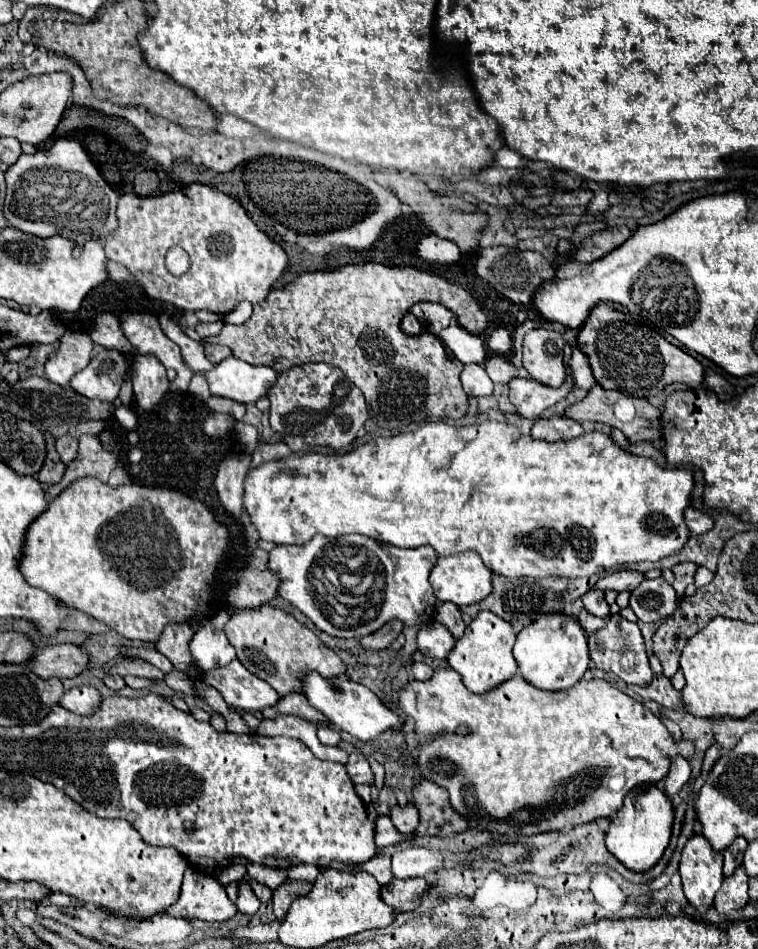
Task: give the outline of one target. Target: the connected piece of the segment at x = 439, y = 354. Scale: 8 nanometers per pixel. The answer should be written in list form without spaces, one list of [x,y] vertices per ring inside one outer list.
[[[381,263],[365,265],[345,265],[333,271],[311,271],[299,275],[295,281],[283,289],[273,289],[265,301],[253,307],[253,315],[243,325],[225,323],[217,337],[207,337],[209,343],[227,345],[233,357],[247,361],[251,365],[273,367],[275,371],[287,371],[293,365],[307,361],[321,361],[339,367],[363,393],[371,419],[377,427],[391,431],[405,431],[411,425],[425,423],[425,419],[461,419],[465,417],[469,397],[463,393],[459,383],[459,373],[463,363],[459,363],[443,345],[443,341],[429,331],[419,335],[407,335],[401,331],[401,319],[411,305],[419,301],[435,301],[451,309],[461,327],[469,333],[479,335],[487,315],[481,305],[459,285],[449,283],[439,275],[425,273],[415,267],[387,267]]]

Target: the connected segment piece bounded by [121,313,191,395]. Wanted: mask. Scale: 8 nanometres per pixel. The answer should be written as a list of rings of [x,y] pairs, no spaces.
[[[125,313],[121,315],[123,331],[127,339],[137,347],[137,351],[155,355],[165,367],[177,371],[177,379],[171,383],[173,395],[187,391],[191,381],[191,369],[181,359],[181,349],[161,331],[155,315],[149,313]]]

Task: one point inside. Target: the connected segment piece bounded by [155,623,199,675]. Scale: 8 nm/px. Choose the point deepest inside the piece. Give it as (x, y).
(174, 643)

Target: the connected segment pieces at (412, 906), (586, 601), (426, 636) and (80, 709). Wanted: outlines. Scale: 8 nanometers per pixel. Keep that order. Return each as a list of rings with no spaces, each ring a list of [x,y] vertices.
[[[393,879],[391,885],[381,889],[381,897],[387,905],[395,907],[397,911],[415,911],[423,895],[431,889],[431,883],[425,879]]]
[[[591,589],[581,597],[581,601],[583,601],[585,611],[589,611],[591,615],[597,615],[597,617],[607,617],[609,615],[609,605],[603,599],[603,591]]]
[[[431,623],[423,627],[417,633],[417,647],[423,655],[445,659],[447,653],[453,649],[455,637],[441,625],[441,623]]]
[[[81,685],[65,691],[65,695],[59,699],[59,705],[73,713],[89,713],[99,701],[101,701],[101,695],[97,689]]]

